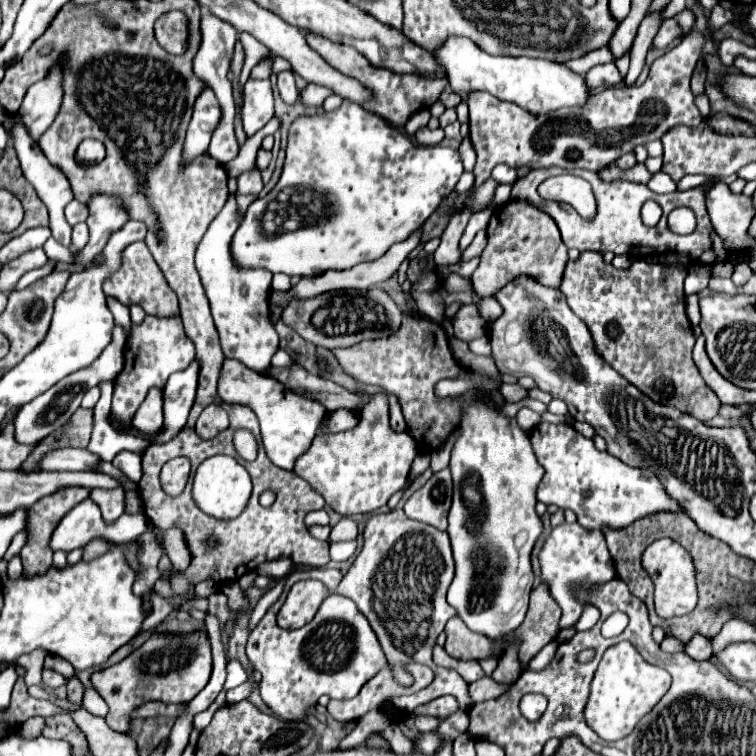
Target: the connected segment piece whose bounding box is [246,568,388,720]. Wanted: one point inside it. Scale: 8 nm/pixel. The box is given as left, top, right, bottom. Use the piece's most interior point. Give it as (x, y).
(337, 653)

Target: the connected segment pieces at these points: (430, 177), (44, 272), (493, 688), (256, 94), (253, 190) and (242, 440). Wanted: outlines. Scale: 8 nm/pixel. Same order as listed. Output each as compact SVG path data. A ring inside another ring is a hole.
M344 100L344 104L338 108L338 110L334 110L334 112L326 112L326 114L322 114L322 116L300 116L300 118L296 118L294 122L292 122L292 126L290 126L290 134L288 134L288 142L286 148L286 157L284 161L284 166L282 169L282 174L276 186L274 186L274 190L266 196L266 198L256 198L250 206L248 206L248 210L246 210L246 216L244 216L244 220L240 222L240 226L238 226L238 230L236 230L236 234L234 234L234 238L232 238L232 260L234 260L234 264L240 268L240 270L252 270L252 268L264 268L264 270L270 270L270 272L284 272L284 274L288 274L288 276L316 276L316 274L322 274L322 272L326 272L326 270L344 270L344 268L352 268L354 264L360 264L360 262L370 262L370 260L376 260L376 258L380 258L392 244L398 244L398 242L402 242L402 240L406 240L414 230L418 230L434 212L436 212L436 208L440 206L440 202L444 200L444 196L448 196L452 190L454 190L454 186L456 186L456 182L460 180L460 176L462 176L462 172L464 172L464 168L462 168L462 160L460 160L460 154L458 154L458 150L454 150L454 148L446 148L446 146L414 146L404 134L400 134L398 130L394 130L384 118L380 118L380 116L376 116L376 114L370 114L370 112L366 112L360 104L356 104L356 102L350 102L350 100ZM280 198L280 202L278 202L278 212L276 212L276 220L272 222L272 226L270 226L270 232L266 232L266 228L264 228L264 216L266 216L266 212L268 212L268 208L270 208L270 204L272 202L276 202Z
M49 259L44 266L26 272L17 282L15 290L23 290L24 288L30 286L30 284L36 282L36 280L47 276L53 271L56 263L57 261Z
M484 676L480 682L474 682L468 686L470 698L474 702L482 702L482 700L490 700L490 698L498 698L500 694L504 694L508 690L508 684L498 684L492 678Z
M248 80L244 86L242 124L246 136L256 134L274 116L274 100L270 80Z
M252 170L252 172L246 172L242 176L238 176L238 188L234 192L234 196L238 194L252 194L252 196L258 196L260 190L262 190L262 178L260 178L260 170Z
M238 428L234 432L234 448L236 452L244 458L244 460L254 460L256 458L256 440L252 436L250 430L244 430L244 428Z

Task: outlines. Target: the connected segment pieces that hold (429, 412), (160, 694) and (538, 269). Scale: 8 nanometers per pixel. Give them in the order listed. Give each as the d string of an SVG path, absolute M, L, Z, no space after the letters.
M402 310L402 324L392 336L364 340L350 348L334 348L332 354L336 356L342 370L356 382L386 388L388 394L396 394L400 398L408 432L412 432L420 452L436 450L460 424L460 400L438 398L434 392L440 380L458 378L464 372L464 366L460 366L450 352L446 330L438 322L410 310Z
M196 632L188 636L150 636L138 650L126 656L122 662L98 670L92 674L92 682L98 694L108 702L110 712L106 722L116 732L130 730L130 712L148 700L160 702L190 702L210 680L212 654L206 632Z
M508 200L492 212L488 224L488 246L480 256L480 266L472 274L474 290L480 296L494 296L498 288L520 274L534 276L542 284L558 288L566 262L566 246L552 216L528 200Z

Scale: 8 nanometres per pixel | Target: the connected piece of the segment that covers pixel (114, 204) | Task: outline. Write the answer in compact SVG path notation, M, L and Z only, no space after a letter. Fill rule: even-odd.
M94 196L88 208L90 208L90 216L86 224L90 228L90 242L84 246L84 250L72 256L74 264L80 264L80 266L92 264L94 256L98 256L104 244L108 242L108 236L116 232L120 224L128 222L124 208L120 208L120 200L112 200L112 196L98 196L98 198Z

